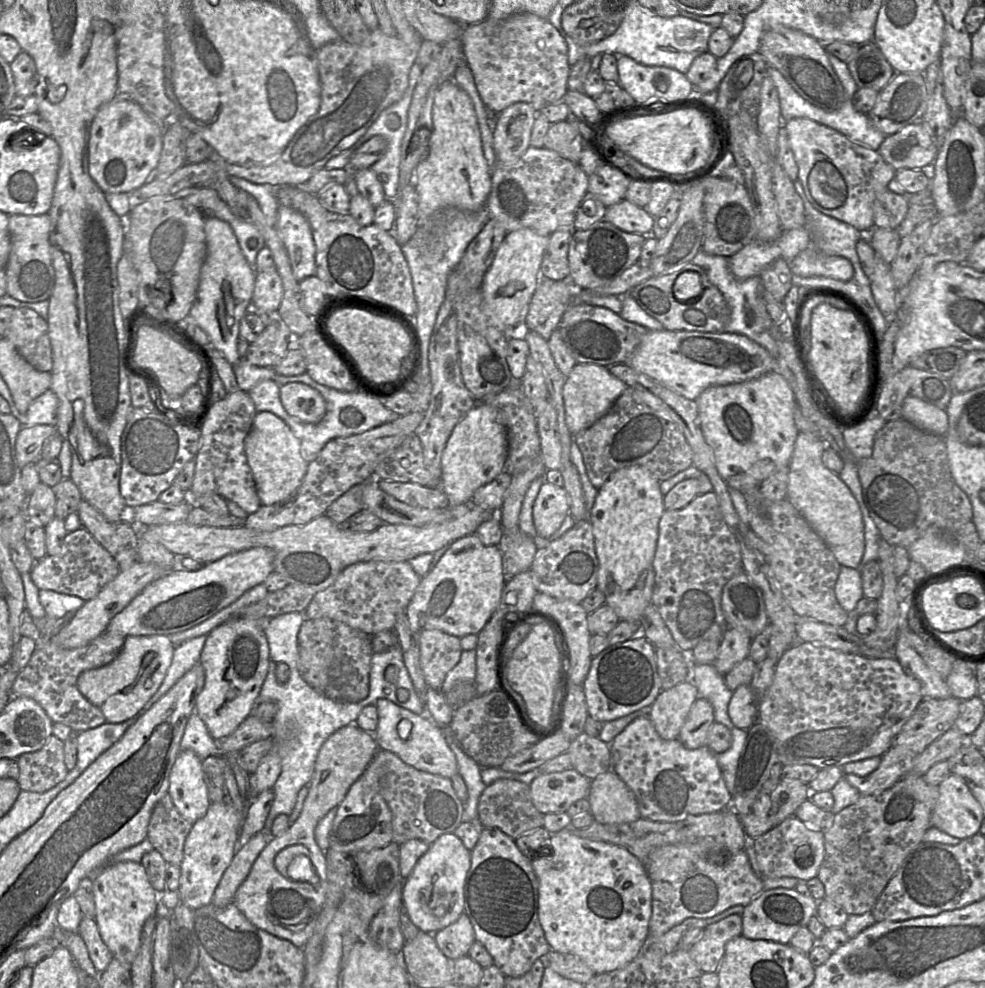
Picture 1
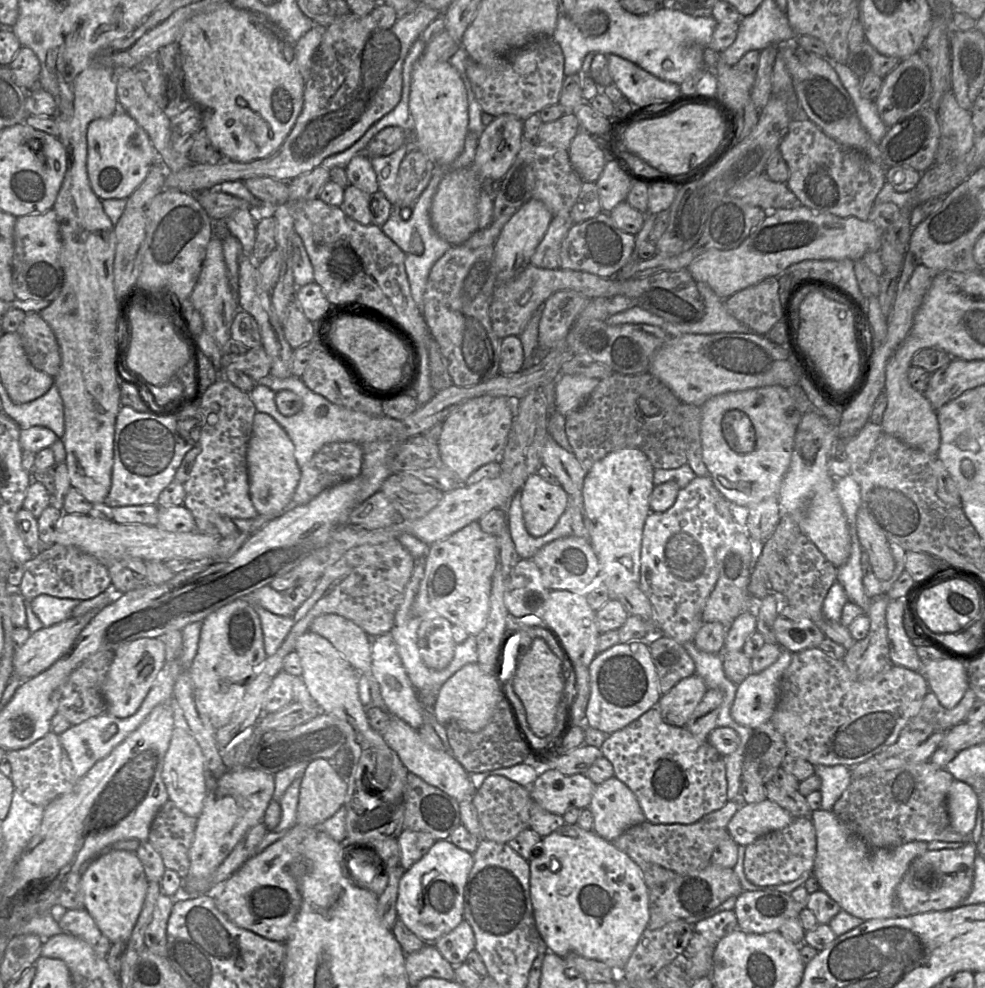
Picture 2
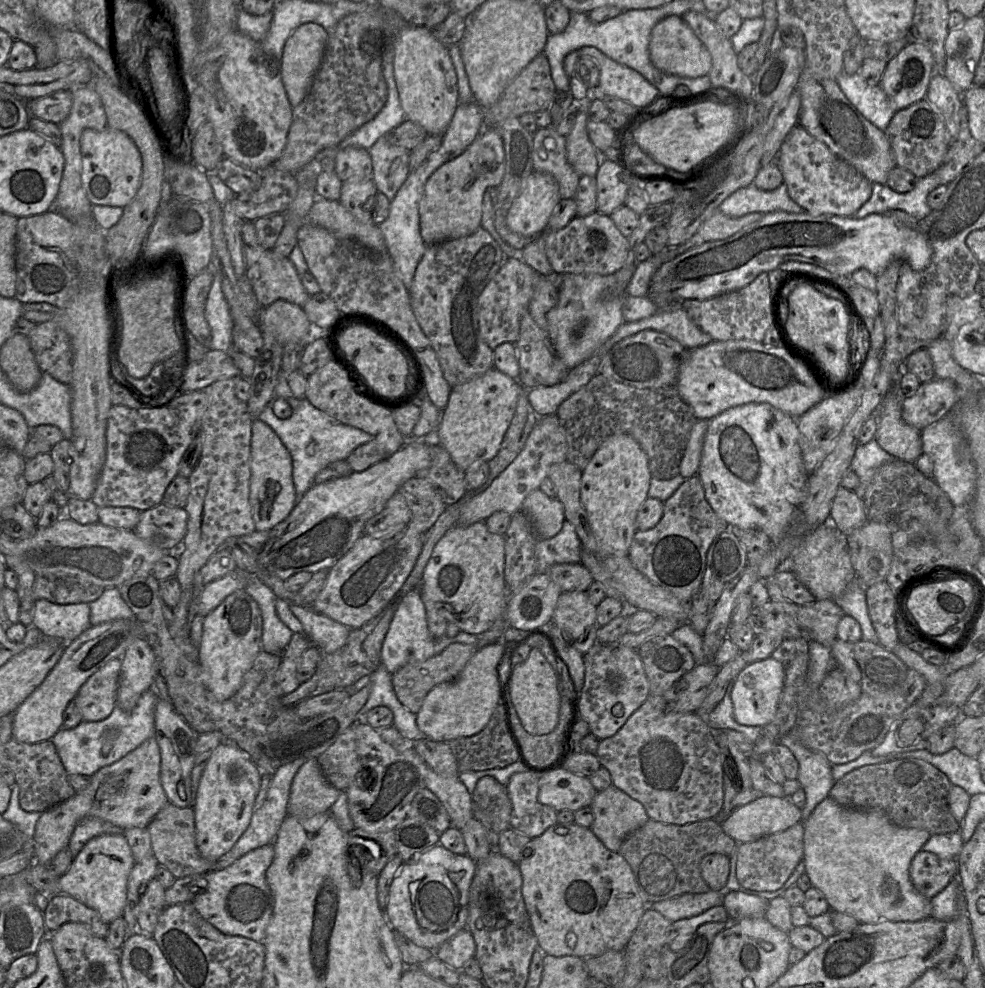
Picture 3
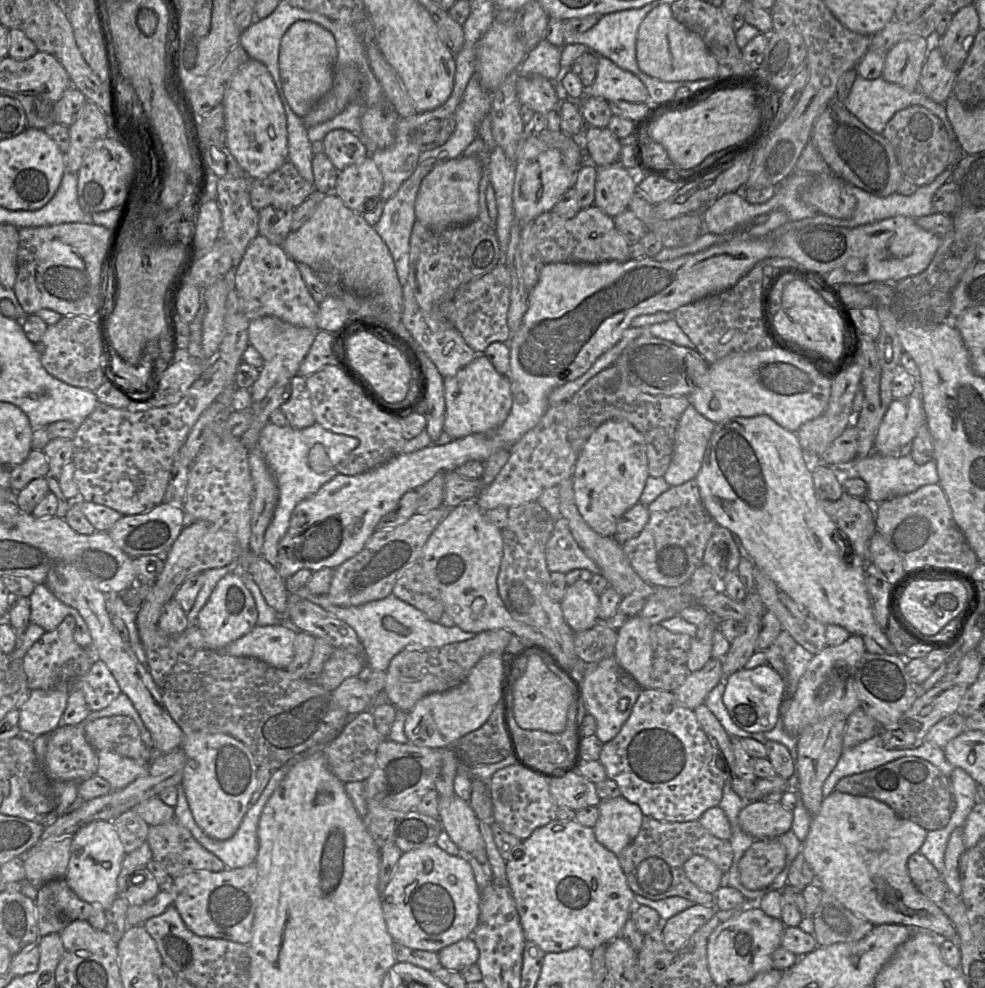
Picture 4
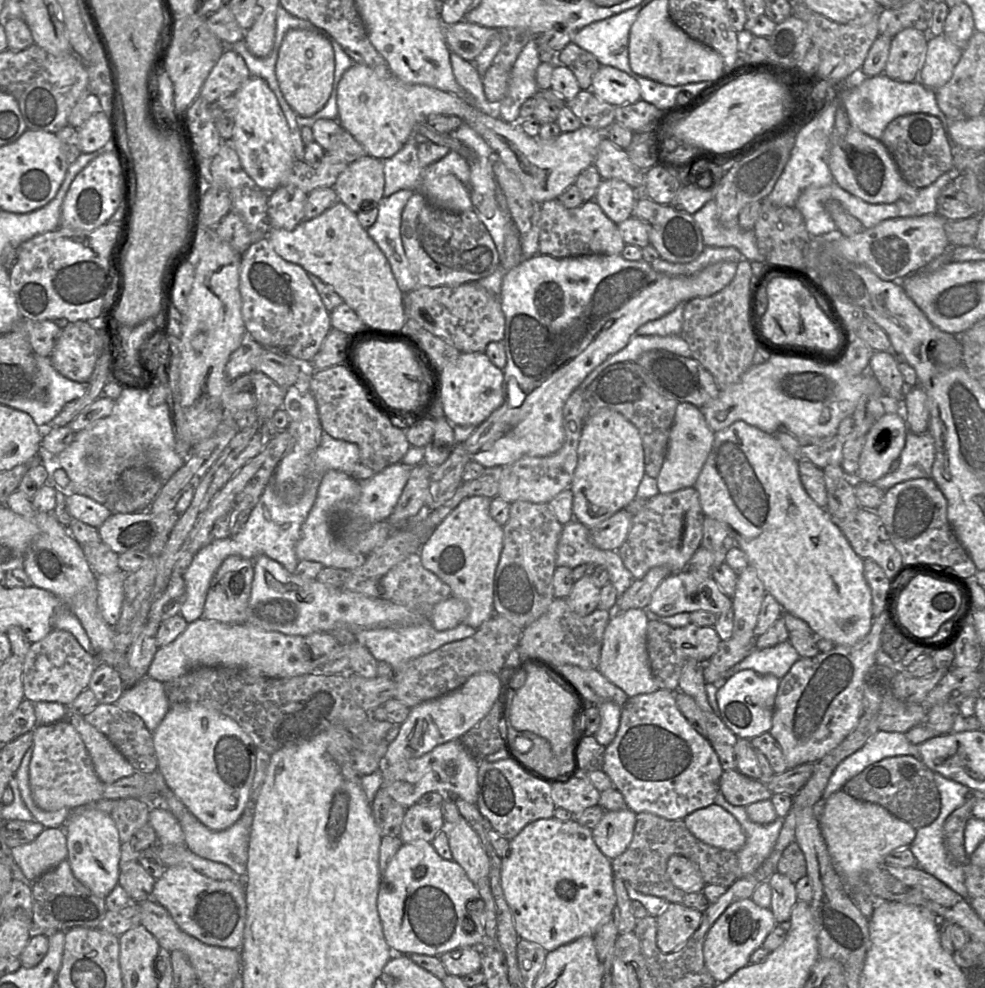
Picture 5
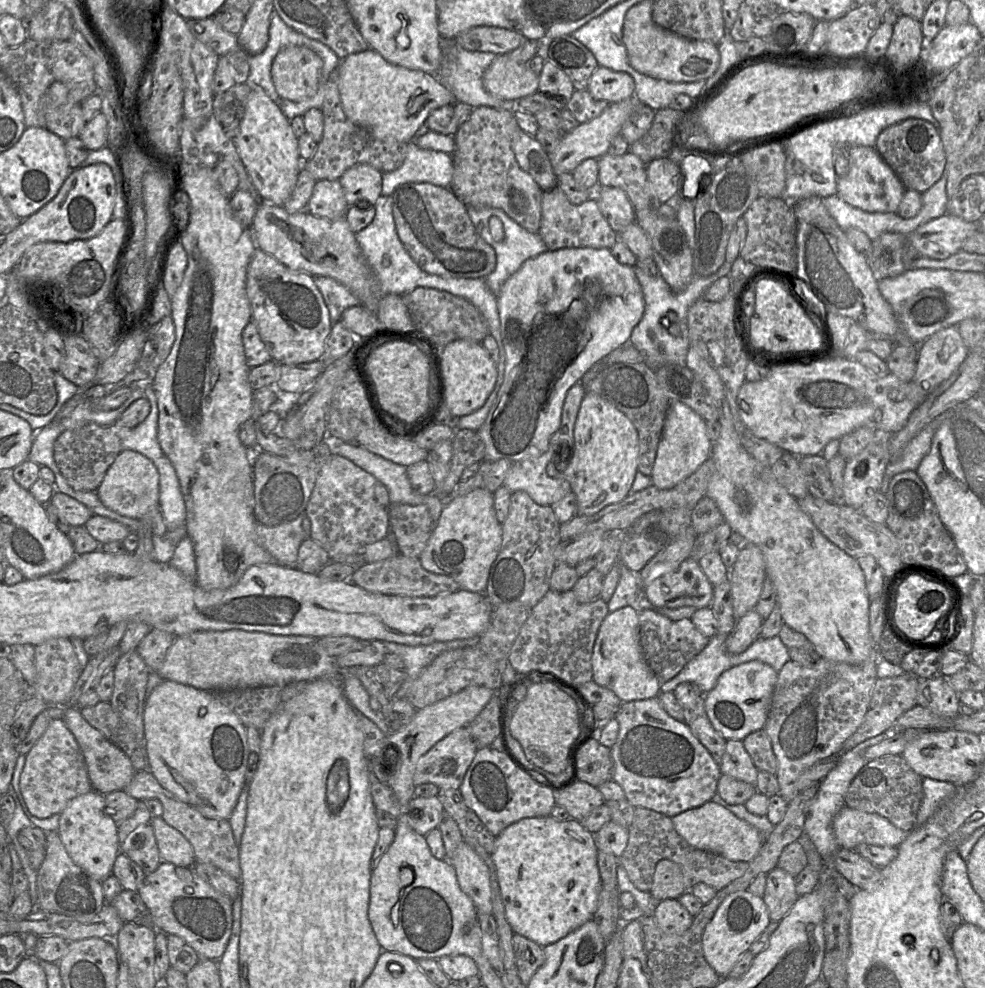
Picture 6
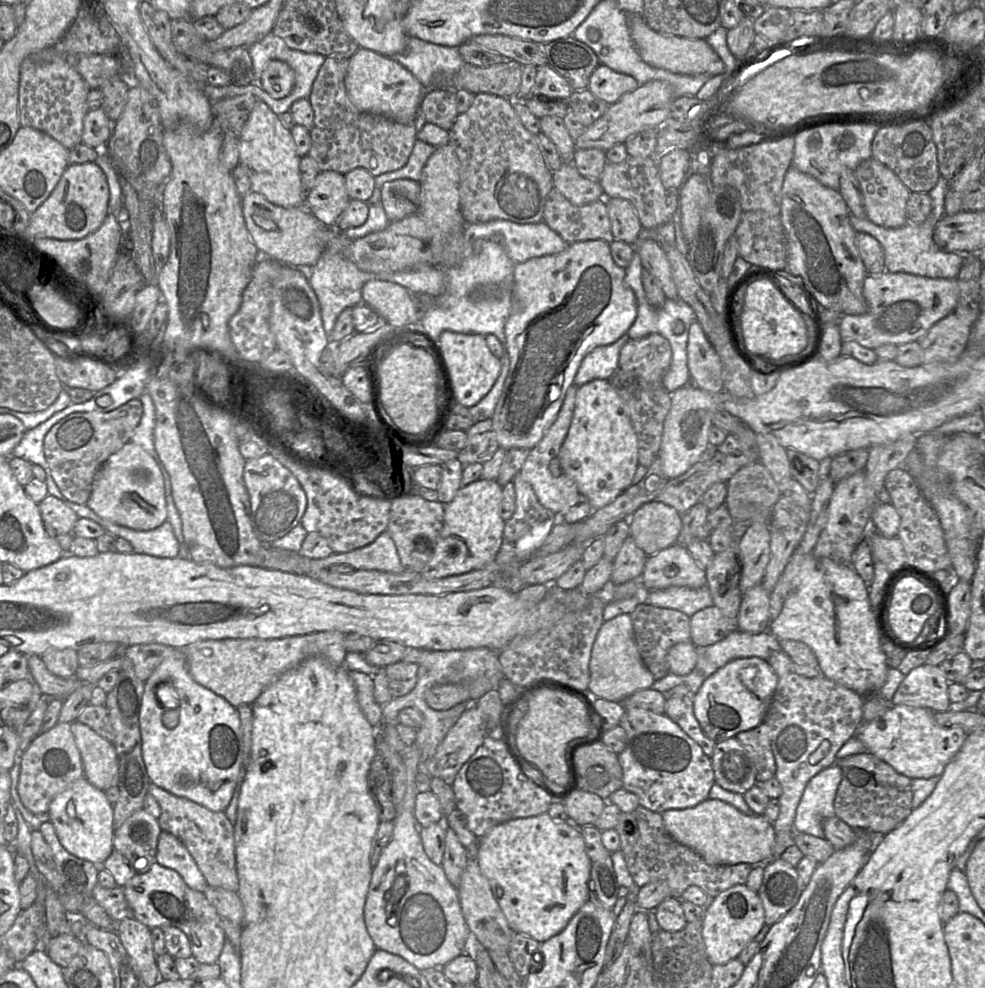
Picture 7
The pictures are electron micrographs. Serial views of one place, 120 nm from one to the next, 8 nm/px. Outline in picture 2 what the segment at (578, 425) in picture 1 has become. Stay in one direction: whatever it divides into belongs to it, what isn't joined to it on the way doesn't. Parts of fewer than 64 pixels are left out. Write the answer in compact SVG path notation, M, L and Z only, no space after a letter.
M561 375L555 384L555 410L564 416L576 410L586 401L599 381L582 375Z

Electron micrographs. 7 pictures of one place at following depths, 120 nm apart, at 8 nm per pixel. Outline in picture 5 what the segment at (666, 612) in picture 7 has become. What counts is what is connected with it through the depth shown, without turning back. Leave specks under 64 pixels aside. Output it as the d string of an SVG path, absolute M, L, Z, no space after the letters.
M649 620L647 627L647 651L652 674L659 688L677 691L686 663L690 659L708 662L717 652L721 641L714 626L698 626L691 622L684 627L676 628L657 620Z

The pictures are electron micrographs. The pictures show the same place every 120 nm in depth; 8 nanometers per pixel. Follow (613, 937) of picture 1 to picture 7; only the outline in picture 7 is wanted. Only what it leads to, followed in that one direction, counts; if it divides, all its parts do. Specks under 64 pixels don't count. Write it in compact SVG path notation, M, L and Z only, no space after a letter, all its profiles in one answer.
M548 813L517 818L494 826L478 839L476 861L513 932L540 943L560 933L589 900L592 861L586 853L580 829L570 821L557 822Z

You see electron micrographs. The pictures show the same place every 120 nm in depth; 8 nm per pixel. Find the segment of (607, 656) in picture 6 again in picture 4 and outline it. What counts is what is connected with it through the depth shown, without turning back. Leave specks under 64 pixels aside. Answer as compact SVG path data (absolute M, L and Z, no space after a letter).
M640 615L629 619L617 630L614 658L630 673L643 689L649 689L652 672L653 649L651 625Z

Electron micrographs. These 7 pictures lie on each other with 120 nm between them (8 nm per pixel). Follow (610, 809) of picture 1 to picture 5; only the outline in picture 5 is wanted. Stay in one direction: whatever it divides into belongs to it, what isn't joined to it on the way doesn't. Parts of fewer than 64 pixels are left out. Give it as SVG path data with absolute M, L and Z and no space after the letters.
M629 808L604 812L592 830L592 836L597 847L608 859L615 859L628 848L635 823L636 813Z

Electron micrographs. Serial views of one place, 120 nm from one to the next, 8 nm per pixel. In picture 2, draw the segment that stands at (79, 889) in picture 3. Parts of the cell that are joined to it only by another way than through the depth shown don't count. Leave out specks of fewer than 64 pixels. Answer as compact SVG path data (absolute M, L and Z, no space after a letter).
M107 850L96 856L81 874L80 889L84 909L111 943L126 943L137 922L147 894L148 881L136 853Z

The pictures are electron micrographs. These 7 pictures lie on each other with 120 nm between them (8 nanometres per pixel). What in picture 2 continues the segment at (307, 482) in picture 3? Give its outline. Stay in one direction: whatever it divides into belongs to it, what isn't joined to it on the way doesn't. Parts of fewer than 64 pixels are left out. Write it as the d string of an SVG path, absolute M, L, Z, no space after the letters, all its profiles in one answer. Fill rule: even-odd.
M271 374L263 377L256 382L256 386L250 392L251 399L256 407L257 412L262 412L272 416L286 431L293 442L295 450L295 459L298 466L302 469L313 456L326 444L331 442L355 442L363 446L364 457L361 471L361 489L357 494L357 504L362 504L371 496L381 491L382 485L386 479L395 472L395 456L397 447L400 443L399 436L403 434L403 422L388 417L386 415L375 417L364 412L355 411L343 406L331 403L325 397L310 390L300 377L294 375L288 378L277 378ZM281 390L290 390L296 393L302 399L302 409L293 416L285 416L277 409L275 398L276 393Z

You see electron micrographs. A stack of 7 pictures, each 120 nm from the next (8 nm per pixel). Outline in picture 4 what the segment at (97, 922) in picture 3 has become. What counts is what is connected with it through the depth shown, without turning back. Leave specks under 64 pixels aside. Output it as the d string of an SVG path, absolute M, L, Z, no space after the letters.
M64 878L40 885L34 903L40 936L60 933L76 920L86 921L97 930L105 929L105 910L99 905L80 899L69 888Z

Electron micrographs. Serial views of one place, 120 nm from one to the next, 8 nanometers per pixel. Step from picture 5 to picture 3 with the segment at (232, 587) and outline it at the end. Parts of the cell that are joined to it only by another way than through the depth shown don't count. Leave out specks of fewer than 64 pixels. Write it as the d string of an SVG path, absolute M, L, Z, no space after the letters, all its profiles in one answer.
M245 589L233 592L203 617L199 645L202 680L217 700L229 699L240 688L243 676L252 667L256 656L263 651L262 628L260 608Z

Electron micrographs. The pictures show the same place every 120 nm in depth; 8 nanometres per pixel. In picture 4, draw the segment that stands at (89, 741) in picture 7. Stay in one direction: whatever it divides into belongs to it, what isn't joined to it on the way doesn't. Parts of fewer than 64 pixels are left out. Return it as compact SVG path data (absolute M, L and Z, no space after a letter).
M97 750L96 755L96 775L108 781L112 791L124 788L148 771L149 763L139 763L110 751Z

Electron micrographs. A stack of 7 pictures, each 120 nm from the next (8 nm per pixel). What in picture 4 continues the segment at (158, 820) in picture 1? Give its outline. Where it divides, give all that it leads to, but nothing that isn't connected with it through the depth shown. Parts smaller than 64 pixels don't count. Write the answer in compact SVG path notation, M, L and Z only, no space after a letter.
M176 819L149 826L147 841L153 859L172 877L192 871L222 871L226 867L206 850Z

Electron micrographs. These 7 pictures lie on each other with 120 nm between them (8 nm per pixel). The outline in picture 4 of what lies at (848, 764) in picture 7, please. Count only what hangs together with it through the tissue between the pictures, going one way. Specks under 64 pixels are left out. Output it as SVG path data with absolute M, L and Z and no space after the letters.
M919 757L898 758L872 770L843 777L836 784L835 790L882 801L898 816L927 831L944 828L952 813L949 778L933 764Z

